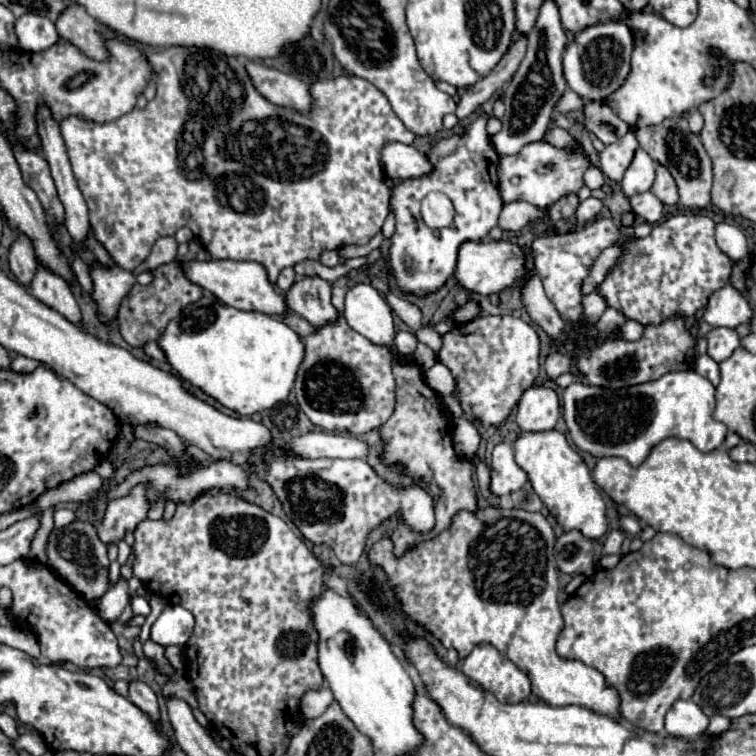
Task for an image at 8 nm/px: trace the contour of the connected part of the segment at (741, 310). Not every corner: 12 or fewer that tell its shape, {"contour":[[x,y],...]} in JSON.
{"contour":[[732,284],[710,296],[702,318],[710,326],[750,322],[752,308]]}

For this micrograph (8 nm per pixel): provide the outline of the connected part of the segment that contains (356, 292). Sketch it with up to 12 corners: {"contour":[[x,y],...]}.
{"contour":[[370,284],[348,290],[344,316],[374,344],[392,346],[394,312]]}

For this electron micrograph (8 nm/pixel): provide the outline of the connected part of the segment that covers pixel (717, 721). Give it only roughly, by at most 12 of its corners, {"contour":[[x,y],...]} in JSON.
{"contour":[[712,716],[708,736],[720,736],[732,726],[732,718]]}

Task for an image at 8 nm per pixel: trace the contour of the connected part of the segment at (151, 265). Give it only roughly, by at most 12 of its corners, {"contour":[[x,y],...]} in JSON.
{"contour":[[174,236],[156,240],[150,256],[134,270],[152,272],[156,266],[176,260]]}

